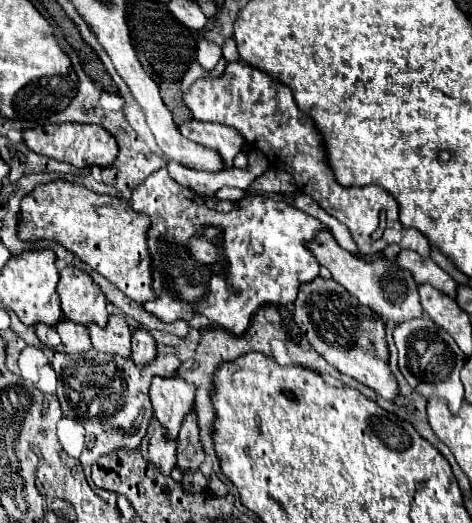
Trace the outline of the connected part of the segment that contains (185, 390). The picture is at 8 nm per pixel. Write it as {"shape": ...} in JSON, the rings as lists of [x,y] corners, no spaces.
{"shape":[[[177,375],[153,377],[149,393],[155,417],[169,429],[169,437],[175,439],[179,425],[183,423],[183,413],[189,413],[193,409],[195,385]]]}

